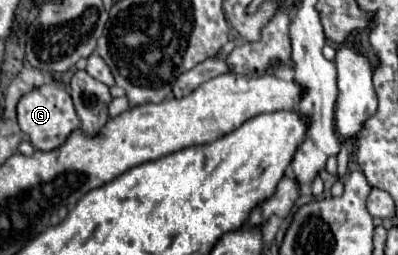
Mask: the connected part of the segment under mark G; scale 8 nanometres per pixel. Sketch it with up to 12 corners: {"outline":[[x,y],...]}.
{"outline":[[64,83],[20,97],[18,125],[38,151],[80,127]]}

